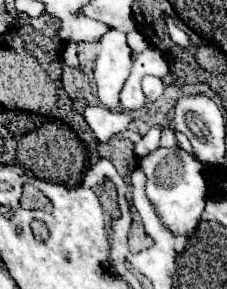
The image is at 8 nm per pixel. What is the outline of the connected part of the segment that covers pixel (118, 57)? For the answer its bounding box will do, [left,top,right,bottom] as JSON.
[94,29,132,107]

